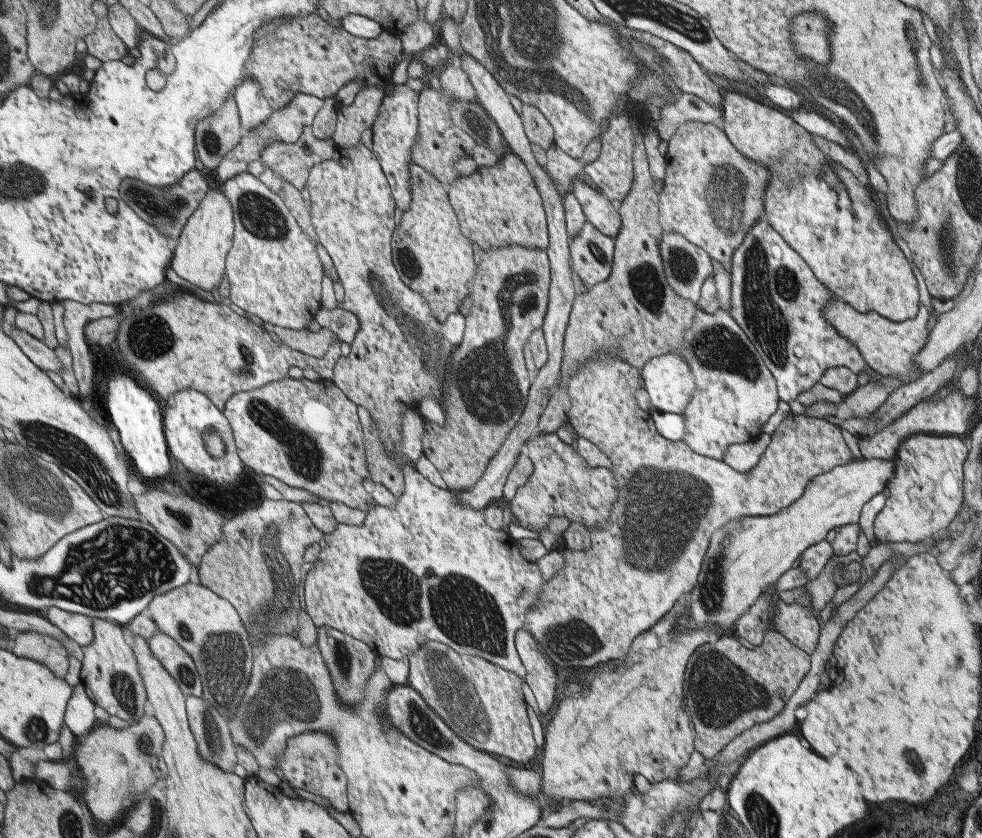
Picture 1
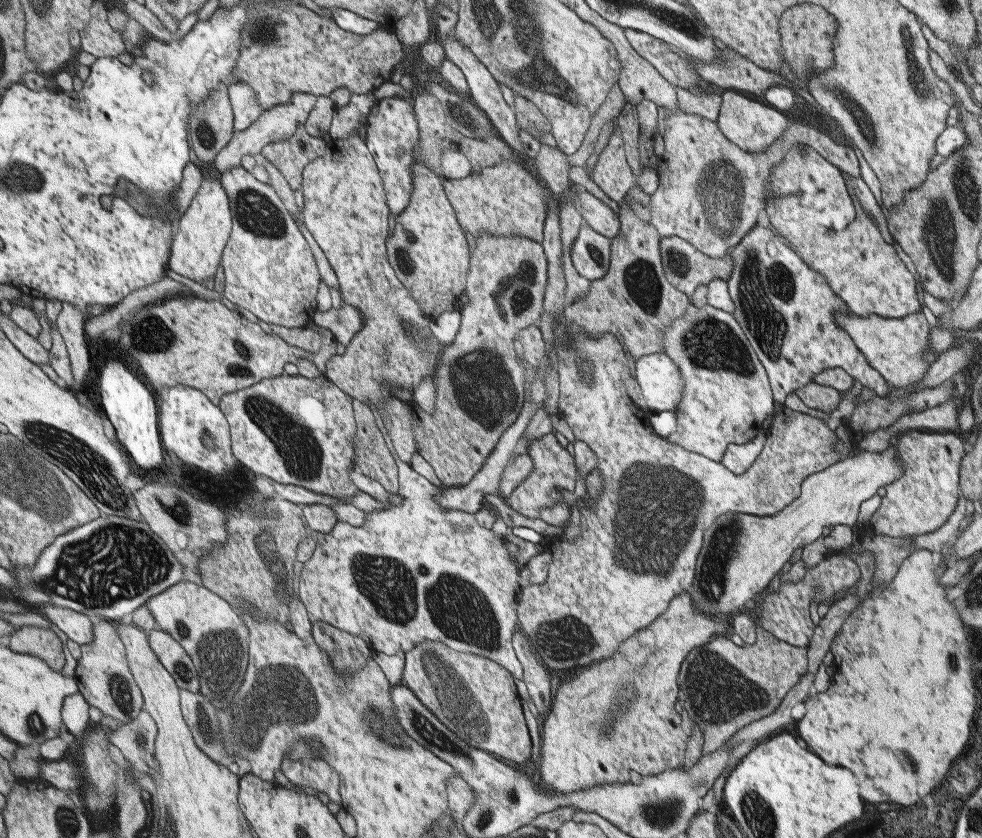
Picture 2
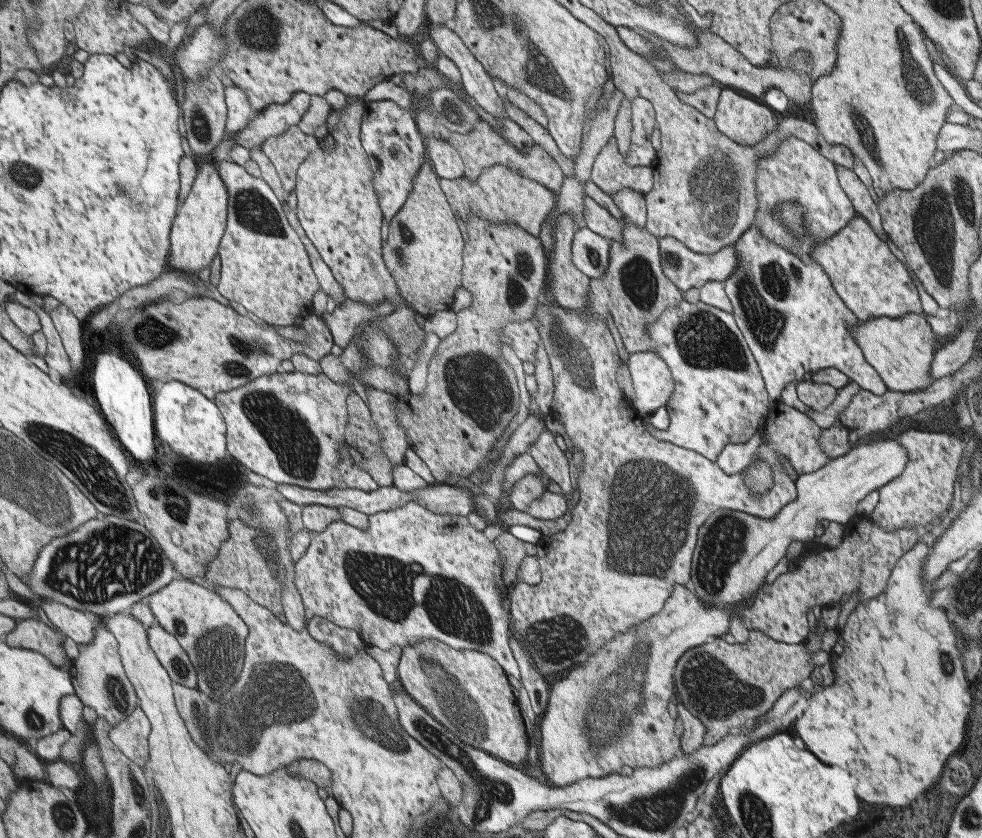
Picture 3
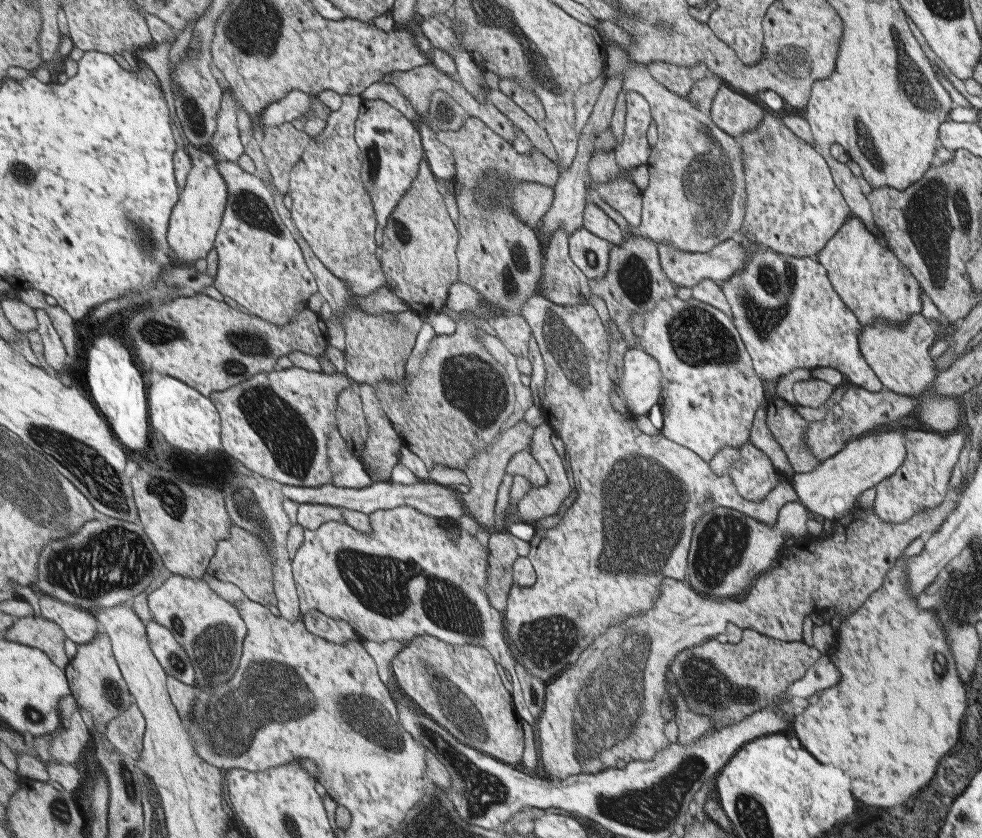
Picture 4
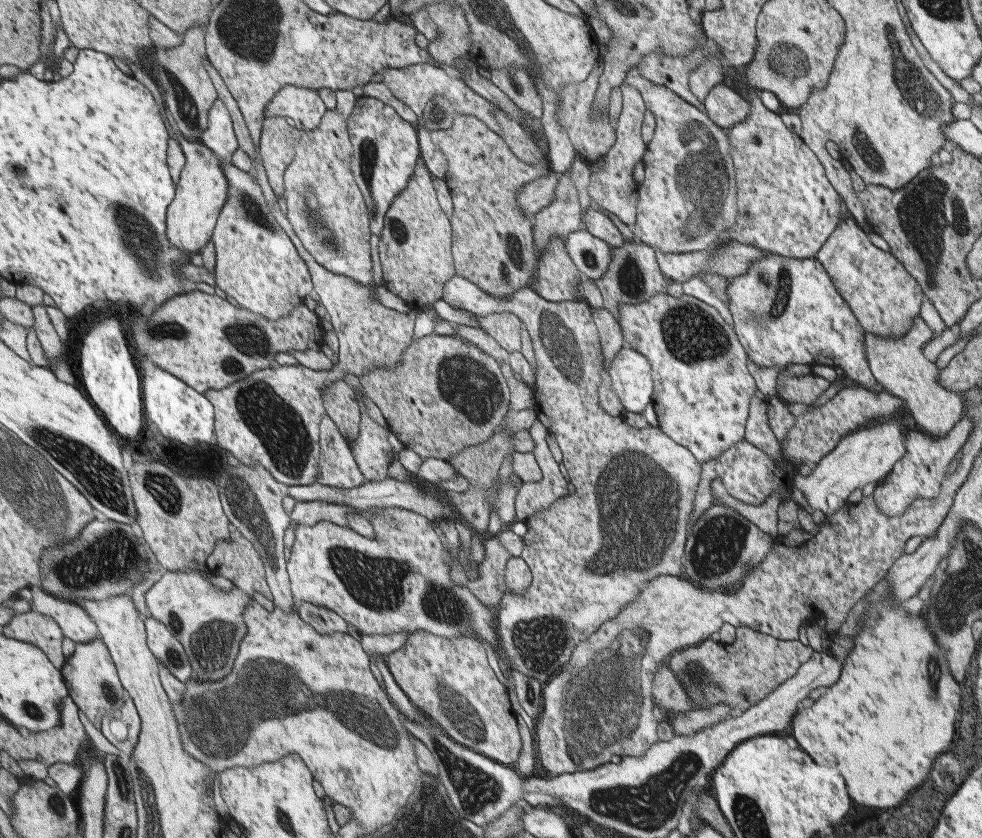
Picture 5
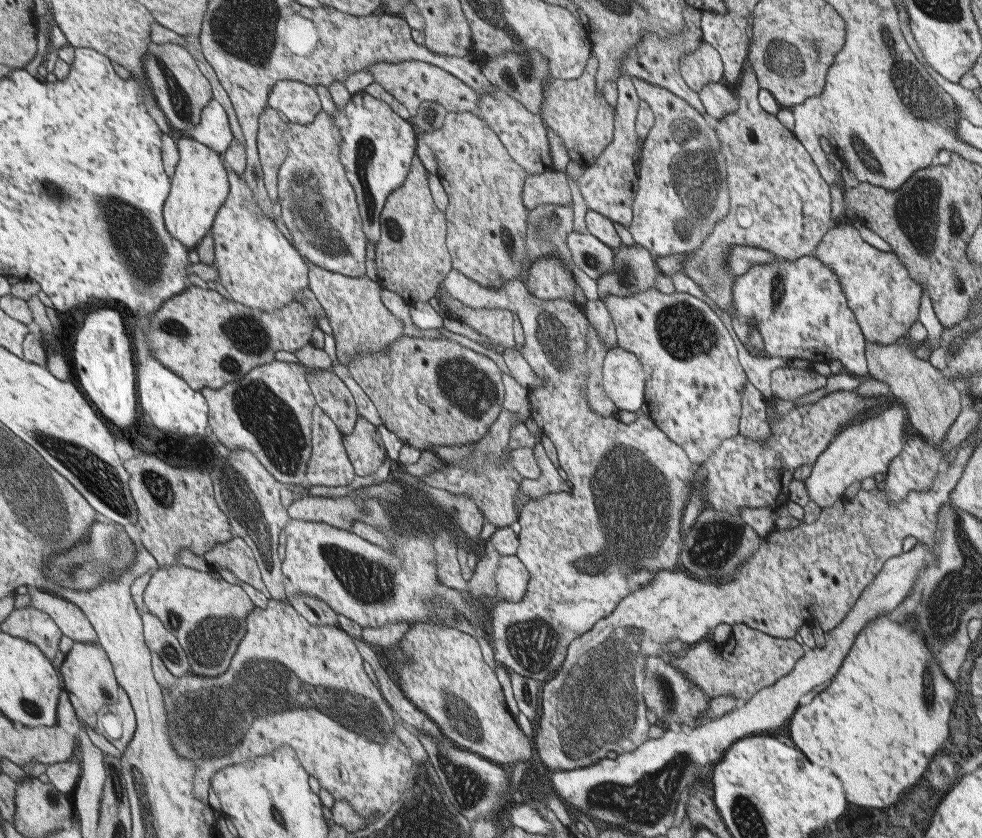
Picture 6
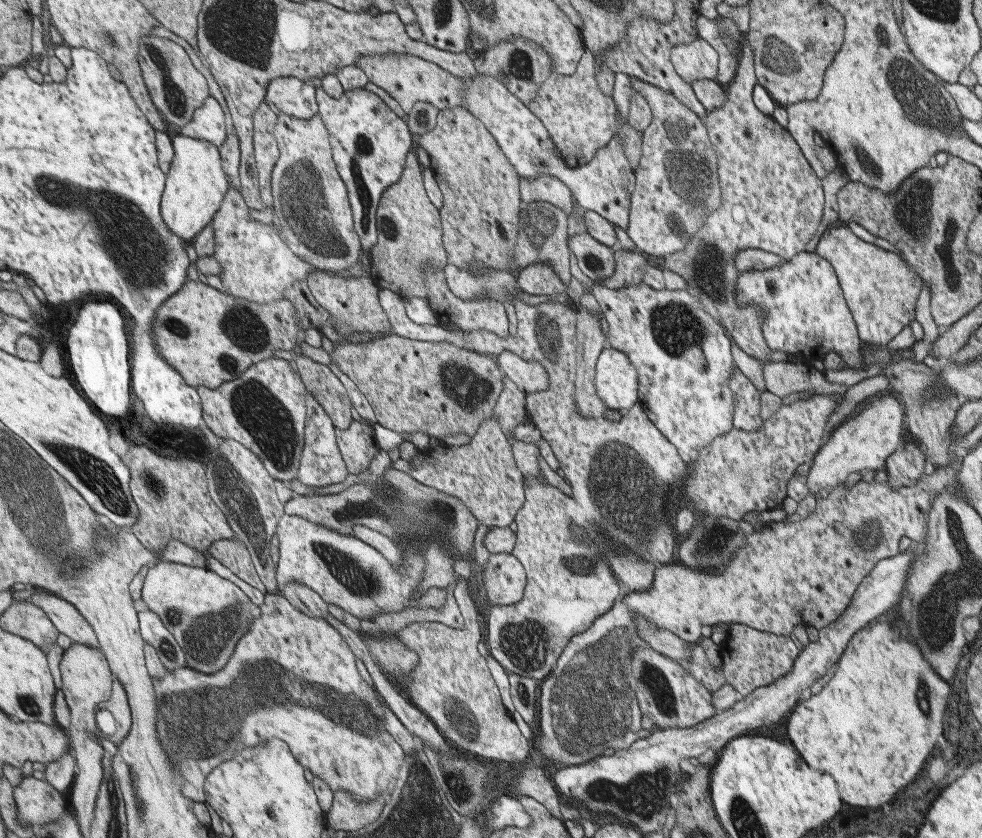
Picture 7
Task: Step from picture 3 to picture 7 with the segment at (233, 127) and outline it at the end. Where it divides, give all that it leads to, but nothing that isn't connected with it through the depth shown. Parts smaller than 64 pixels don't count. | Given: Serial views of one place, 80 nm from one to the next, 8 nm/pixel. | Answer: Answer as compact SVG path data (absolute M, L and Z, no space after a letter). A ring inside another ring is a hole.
M209 97L203 106L195 111L189 124L180 128L180 135L197 137L213 143L219 148L227 141L227 116L221 104Z

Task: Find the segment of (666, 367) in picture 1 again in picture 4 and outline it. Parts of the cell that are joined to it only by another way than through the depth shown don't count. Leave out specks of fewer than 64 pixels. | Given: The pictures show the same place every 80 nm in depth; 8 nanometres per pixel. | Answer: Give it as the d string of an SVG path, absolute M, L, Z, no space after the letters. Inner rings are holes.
M641 348L625 351L623 355L623 379L621 385L616 385L618 394L626 404L626 410L633 415L647 415L652 406L659 404L662 394L662 372L658 362Z

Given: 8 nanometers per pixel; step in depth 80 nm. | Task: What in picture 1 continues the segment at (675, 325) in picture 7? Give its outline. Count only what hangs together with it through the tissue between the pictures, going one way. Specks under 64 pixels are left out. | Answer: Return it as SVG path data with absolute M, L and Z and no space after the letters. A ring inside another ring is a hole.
M696 308L692 325L684 330L680 348L673 353L681 355L688 361L696 384L696 390L692 392L688 406L681 415L685 426L685 434L681 441L693 452L721 460L727 446L741 444L755 438L761 431L761 426L777 410L779 397L775 379L728 311L719 308L715 312L707 313Z

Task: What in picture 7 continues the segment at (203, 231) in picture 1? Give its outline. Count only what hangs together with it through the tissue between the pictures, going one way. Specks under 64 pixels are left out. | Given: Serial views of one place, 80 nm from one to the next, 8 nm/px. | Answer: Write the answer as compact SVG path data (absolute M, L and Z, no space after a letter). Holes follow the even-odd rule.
M180 134L175 135L172 142L175 157L167 174L161 212L168 227L177 236L193 243L196 236L203 232L208 224L212 224L217 212L220 212L231 183L225 173L219 147L207 140Z

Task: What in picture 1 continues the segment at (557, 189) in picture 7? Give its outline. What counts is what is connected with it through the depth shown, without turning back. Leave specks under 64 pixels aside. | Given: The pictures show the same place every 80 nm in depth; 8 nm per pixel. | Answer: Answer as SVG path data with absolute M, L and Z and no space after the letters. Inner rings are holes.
M509 153L496 166L481 167L473 175L461 177L453 185L446 184L450 200L457 210L465 236L479 249L520 244L525 248L545 249L548 245L547 211L543 198L524 160Z

